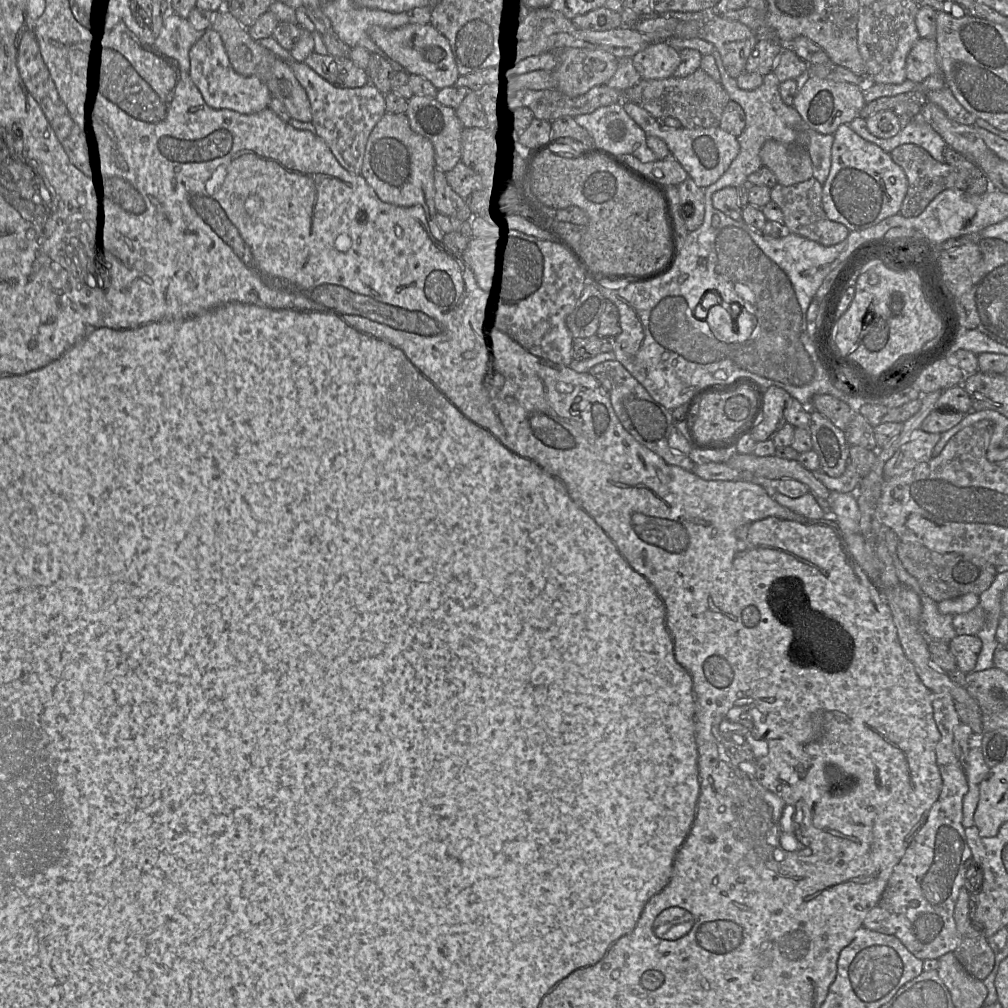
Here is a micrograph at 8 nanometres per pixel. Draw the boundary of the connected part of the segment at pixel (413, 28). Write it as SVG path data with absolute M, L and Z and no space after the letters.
M408 23L395 29L373 25L367 31L371 40L409 75L428 80L436 89L455 85L459 77L457 66L446 38L431 24Z

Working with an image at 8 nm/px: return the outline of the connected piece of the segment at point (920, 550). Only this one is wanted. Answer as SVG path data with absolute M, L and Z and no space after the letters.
M900 542L897 556L905 570L917 580L923 592L937 603L968 593L981 595L998 574L996 567L983 559L967 554L938 553L919 544Z

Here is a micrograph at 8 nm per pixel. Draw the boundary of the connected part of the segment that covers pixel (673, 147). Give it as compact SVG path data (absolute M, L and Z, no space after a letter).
M622 102L622 106L647 136L659 137L666 143L670 153L681 164L695 184L702 189L715 183L739 153L740 145L737 137L720 127L696 129L662 127L656 118L640 106L631 102Z

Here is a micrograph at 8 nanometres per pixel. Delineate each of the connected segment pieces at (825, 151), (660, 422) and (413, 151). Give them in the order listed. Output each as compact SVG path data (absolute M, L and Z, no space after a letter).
M808 128L807 151L813 165L813 177L822 185L827 180L831 168L832 134L820 134Z
M617 360L601 362L590 368L589 374L607 391L613 410L622 426L637 442L660 456L668 464L693 471L695 463L688 455L673 451L669 447L669 436L673 429L676 429L676 423L680 422L674 420L672 410L668 410L655 401L648 391Z
M385 113L368 137L360 175L385 203L401 207L421 205L432 235L441 241L444 233L434 220L437 213L434 204L434 172L434 149L431 142L410 128L405 114Z

